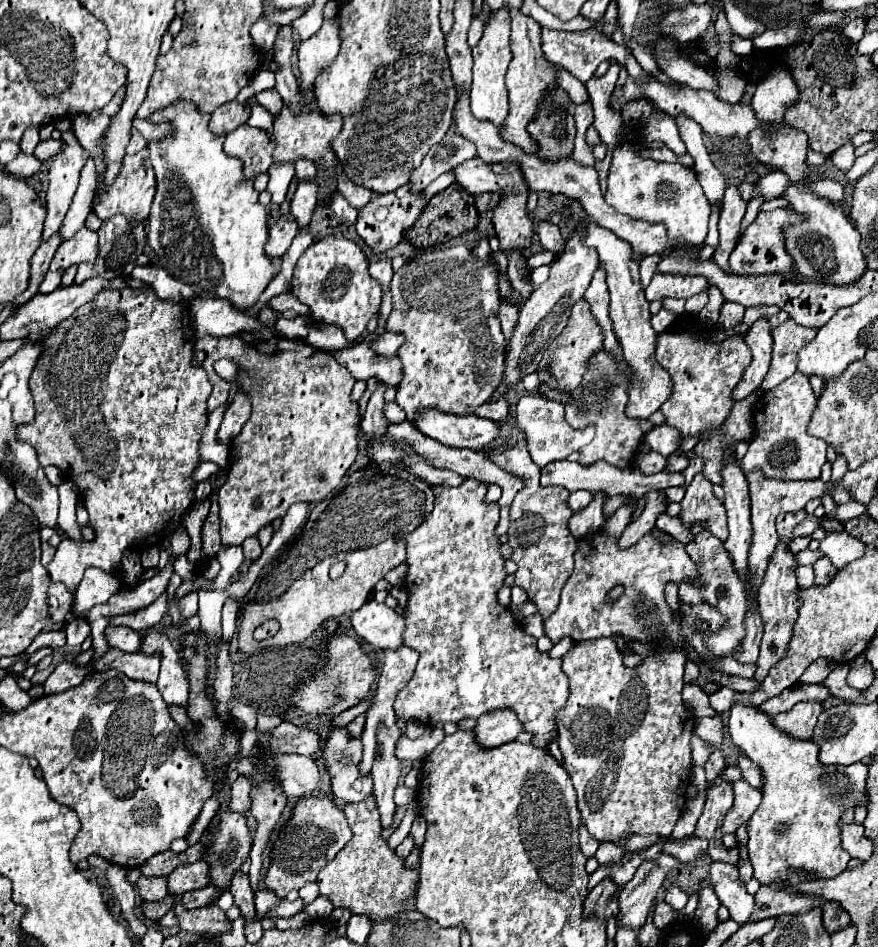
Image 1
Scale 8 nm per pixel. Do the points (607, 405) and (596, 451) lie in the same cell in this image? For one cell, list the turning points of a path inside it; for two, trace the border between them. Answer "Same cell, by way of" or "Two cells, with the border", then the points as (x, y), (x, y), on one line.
Same cell, by way of (603, 428)

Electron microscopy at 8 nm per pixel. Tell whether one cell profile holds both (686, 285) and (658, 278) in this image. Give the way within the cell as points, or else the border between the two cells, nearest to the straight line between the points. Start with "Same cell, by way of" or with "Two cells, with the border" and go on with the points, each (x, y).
Same cell, by way of (672, 287)

